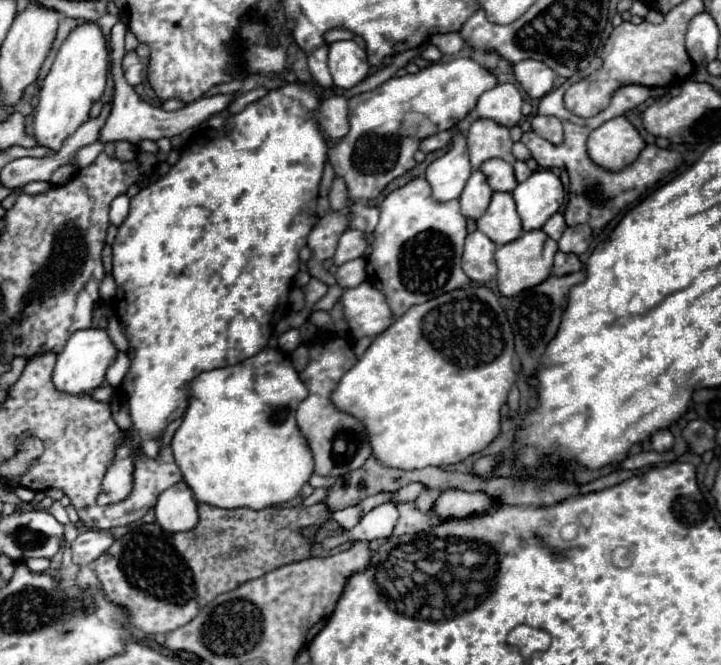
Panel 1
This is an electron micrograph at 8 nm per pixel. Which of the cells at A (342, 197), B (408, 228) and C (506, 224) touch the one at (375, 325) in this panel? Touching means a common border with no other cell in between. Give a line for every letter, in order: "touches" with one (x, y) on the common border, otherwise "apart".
A: apart
B: touches (383, 297)
C: apart

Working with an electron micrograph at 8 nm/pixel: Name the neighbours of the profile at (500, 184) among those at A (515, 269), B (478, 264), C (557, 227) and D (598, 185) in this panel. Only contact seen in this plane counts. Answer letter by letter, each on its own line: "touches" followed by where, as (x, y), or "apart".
A: apart
B: apart
C: apart
D: apart

